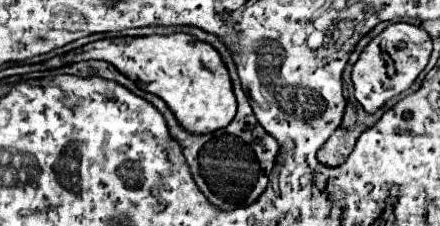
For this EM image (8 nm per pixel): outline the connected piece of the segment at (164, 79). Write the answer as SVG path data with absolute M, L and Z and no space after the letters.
M172 33L172 35L146 35L146 37L114 37L114 39L100 39L88 43L70 53L74 61L84 59L104 59L112 63L118 71L126 73L130 79L140 81L140 87L162 97L168 107L174 111L182 127L192 133L210 133L216 129L226 127L236 115L236 97L232 89L232 79L228 67L222 61L222 55L206 41L198 41L194 35L188 33Z

